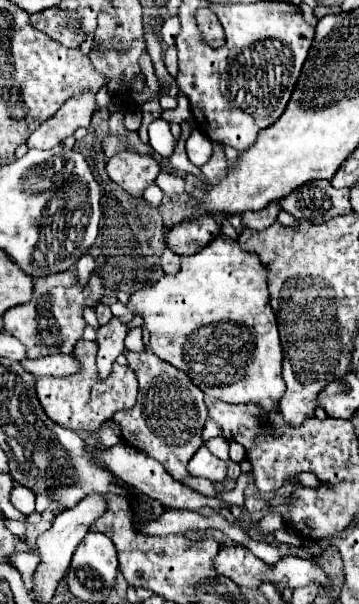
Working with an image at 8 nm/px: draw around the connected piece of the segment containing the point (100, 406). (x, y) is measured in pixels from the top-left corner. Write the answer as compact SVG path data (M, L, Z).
M78 340L74 346L74 358L80 362L80 370L70 376L40 376L36 380L36 394L40 398L40 404L50 420L56 424L68 426L70 430L96 430L102 422L110 420L114 412L128 410L136 404L138 394L138 382L136 374L130 366L122 366L118 362L112 364L112 372L108 378L98 376L96 368L96 354L98 344L90 340Z

